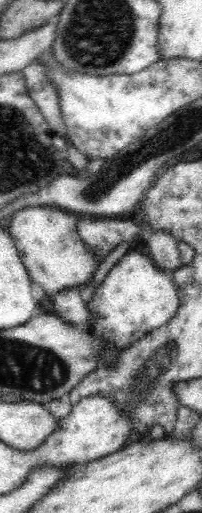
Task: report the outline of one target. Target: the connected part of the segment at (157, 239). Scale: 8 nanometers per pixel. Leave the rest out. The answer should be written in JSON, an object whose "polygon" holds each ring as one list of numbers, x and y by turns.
{"polygon":[[149,229,145,239,151,253,151,261,157,268,172,274,174,270,181,267,178,240,169,232,162,229]]}

